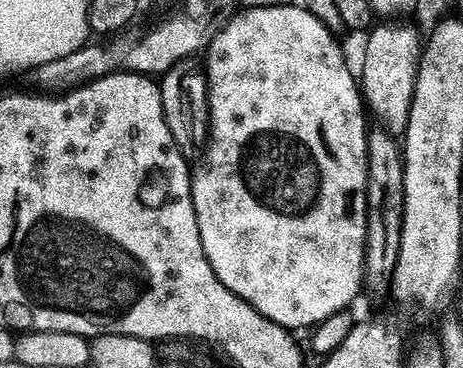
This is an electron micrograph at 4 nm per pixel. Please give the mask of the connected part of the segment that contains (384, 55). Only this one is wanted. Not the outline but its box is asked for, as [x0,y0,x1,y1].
[359,24,423,135]

